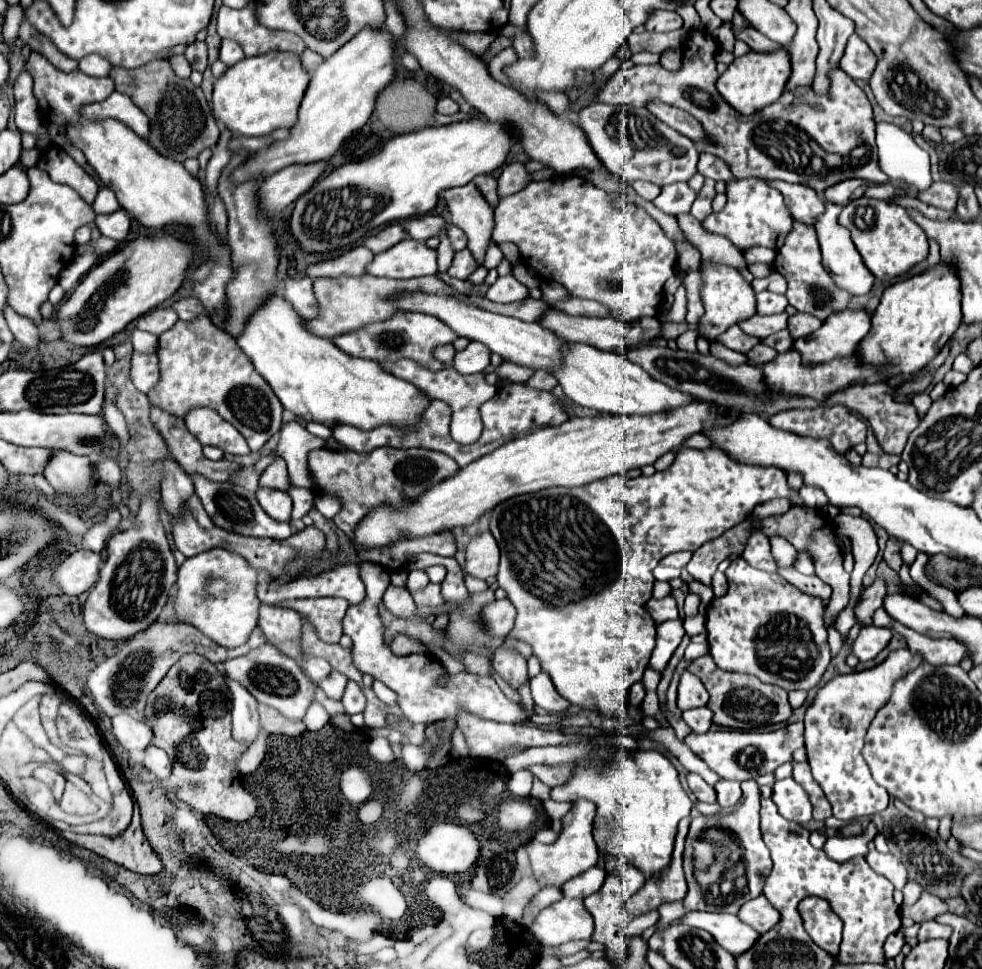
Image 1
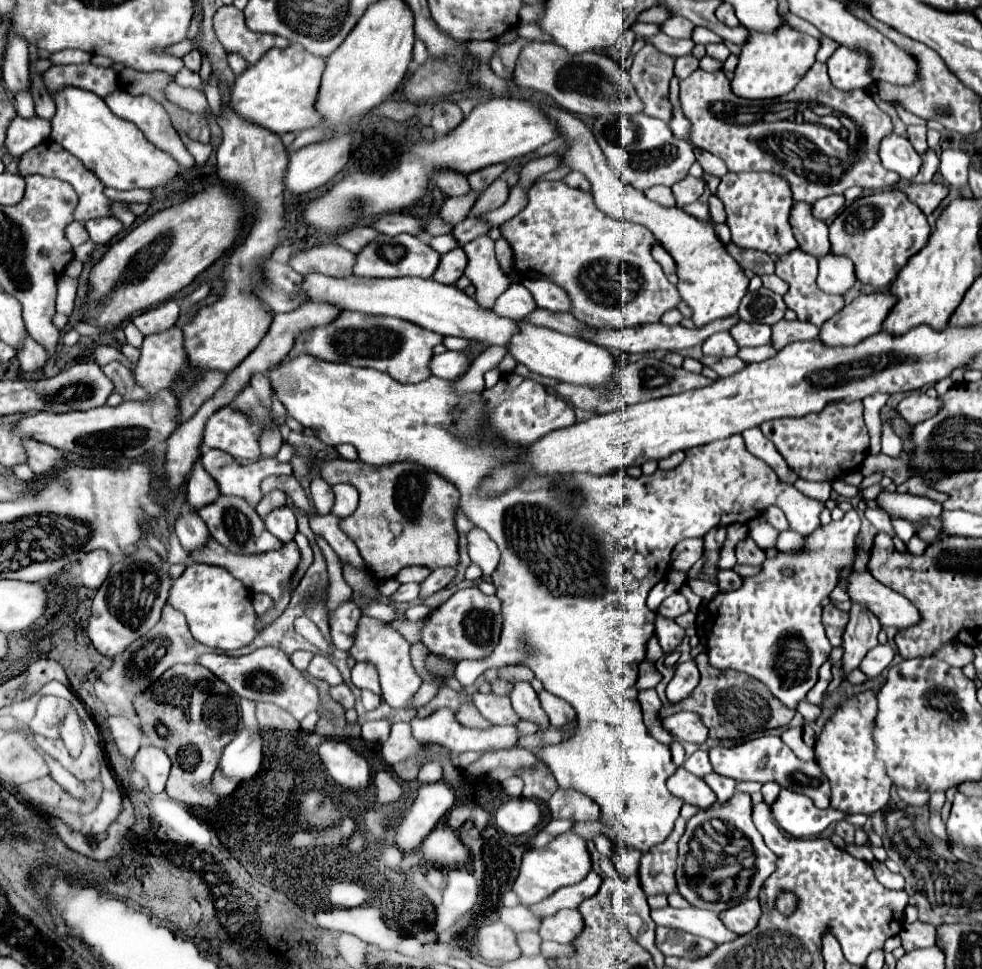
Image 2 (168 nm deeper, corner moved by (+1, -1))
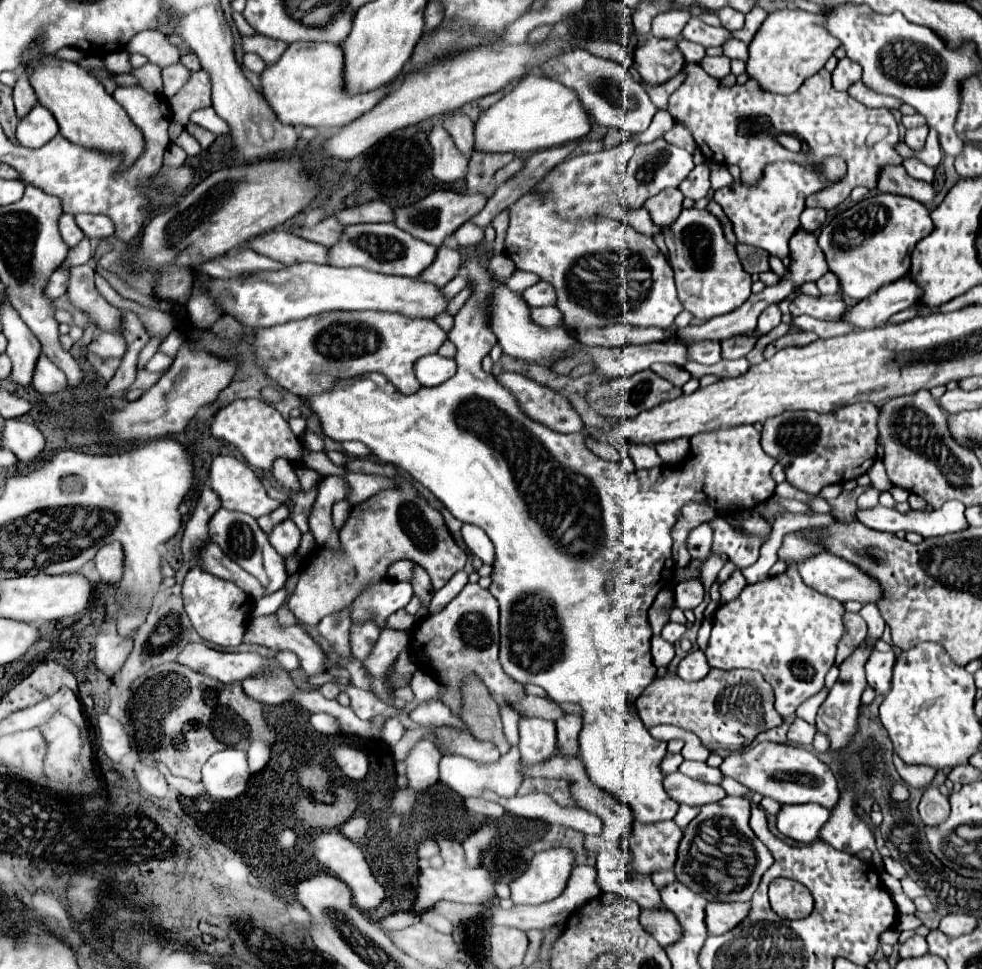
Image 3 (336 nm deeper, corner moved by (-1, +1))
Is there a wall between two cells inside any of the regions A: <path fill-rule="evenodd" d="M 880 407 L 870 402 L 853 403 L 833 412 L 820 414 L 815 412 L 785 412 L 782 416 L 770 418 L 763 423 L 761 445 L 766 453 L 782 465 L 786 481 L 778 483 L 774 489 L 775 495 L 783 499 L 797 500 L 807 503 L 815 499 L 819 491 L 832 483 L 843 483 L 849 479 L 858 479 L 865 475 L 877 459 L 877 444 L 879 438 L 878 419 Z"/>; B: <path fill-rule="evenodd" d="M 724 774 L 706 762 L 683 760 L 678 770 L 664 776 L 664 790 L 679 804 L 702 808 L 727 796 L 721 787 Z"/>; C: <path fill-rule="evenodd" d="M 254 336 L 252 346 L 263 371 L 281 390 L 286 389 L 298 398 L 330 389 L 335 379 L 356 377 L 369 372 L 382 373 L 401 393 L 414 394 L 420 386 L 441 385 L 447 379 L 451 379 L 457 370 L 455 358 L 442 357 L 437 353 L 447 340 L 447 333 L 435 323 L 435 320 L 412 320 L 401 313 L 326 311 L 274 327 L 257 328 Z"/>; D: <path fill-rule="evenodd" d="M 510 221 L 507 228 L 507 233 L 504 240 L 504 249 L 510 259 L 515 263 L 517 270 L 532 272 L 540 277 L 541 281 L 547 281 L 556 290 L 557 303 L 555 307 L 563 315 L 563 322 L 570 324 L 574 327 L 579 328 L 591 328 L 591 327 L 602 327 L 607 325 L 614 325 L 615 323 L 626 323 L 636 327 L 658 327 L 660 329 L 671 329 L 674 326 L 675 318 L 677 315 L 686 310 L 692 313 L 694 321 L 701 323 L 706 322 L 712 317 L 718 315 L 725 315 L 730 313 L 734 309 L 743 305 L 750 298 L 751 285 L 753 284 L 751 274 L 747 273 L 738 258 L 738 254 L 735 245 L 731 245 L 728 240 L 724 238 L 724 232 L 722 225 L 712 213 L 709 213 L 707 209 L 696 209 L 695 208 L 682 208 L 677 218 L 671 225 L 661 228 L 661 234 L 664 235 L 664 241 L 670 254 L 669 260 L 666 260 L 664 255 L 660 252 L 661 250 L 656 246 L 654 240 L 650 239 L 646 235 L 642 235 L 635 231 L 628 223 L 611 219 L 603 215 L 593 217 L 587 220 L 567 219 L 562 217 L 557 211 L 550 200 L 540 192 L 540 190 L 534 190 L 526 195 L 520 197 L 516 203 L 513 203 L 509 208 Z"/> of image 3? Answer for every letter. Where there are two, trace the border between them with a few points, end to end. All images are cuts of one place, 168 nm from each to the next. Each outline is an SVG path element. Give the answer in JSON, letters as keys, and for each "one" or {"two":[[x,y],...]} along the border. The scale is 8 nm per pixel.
{"A":{"two":[[786,481],[804,491],[817,494]]},"B":{"two":[[678,770],[692,778],[720,785]]},"C":{"two":[[436,352],[422,356],[413,365],[413,371],[420,385]]},"D":{"two":[[669,260],[668,263],[673,272],[677,298],[683,309]]}}

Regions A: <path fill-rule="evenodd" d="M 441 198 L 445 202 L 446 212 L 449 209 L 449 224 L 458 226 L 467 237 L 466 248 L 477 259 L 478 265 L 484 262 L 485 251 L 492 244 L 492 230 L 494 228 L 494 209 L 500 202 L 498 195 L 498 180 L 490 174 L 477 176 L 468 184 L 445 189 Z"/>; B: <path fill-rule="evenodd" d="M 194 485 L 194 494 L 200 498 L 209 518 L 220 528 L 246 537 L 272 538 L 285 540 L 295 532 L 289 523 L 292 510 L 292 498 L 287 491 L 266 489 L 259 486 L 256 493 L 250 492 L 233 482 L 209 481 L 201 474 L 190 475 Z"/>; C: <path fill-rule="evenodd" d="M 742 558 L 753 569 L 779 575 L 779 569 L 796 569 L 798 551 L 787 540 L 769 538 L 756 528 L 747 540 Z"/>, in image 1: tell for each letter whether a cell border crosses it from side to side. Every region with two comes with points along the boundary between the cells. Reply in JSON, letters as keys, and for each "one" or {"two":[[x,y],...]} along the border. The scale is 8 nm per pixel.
{"A":{"two":[[472,180],[482,197],[494,208]]},"B":{"two":[[256,493],[256,500],[264,511],[275,520],[288,521]]},"C":{"two":[[770,538],[769,549],[773,559],[780,568]]}}

